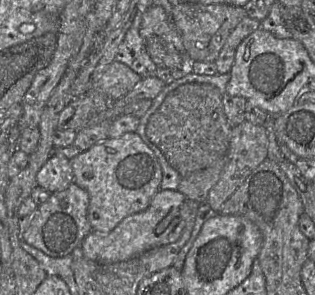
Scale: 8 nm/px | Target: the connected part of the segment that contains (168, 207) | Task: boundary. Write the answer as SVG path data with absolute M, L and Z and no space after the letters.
M159 190L145 210L124 218L108 234L90 232L80 245L82 256L97 263L109 264L130 260L154 247L170 244L179 239L185 221L180 209L187 198L178 190Z

